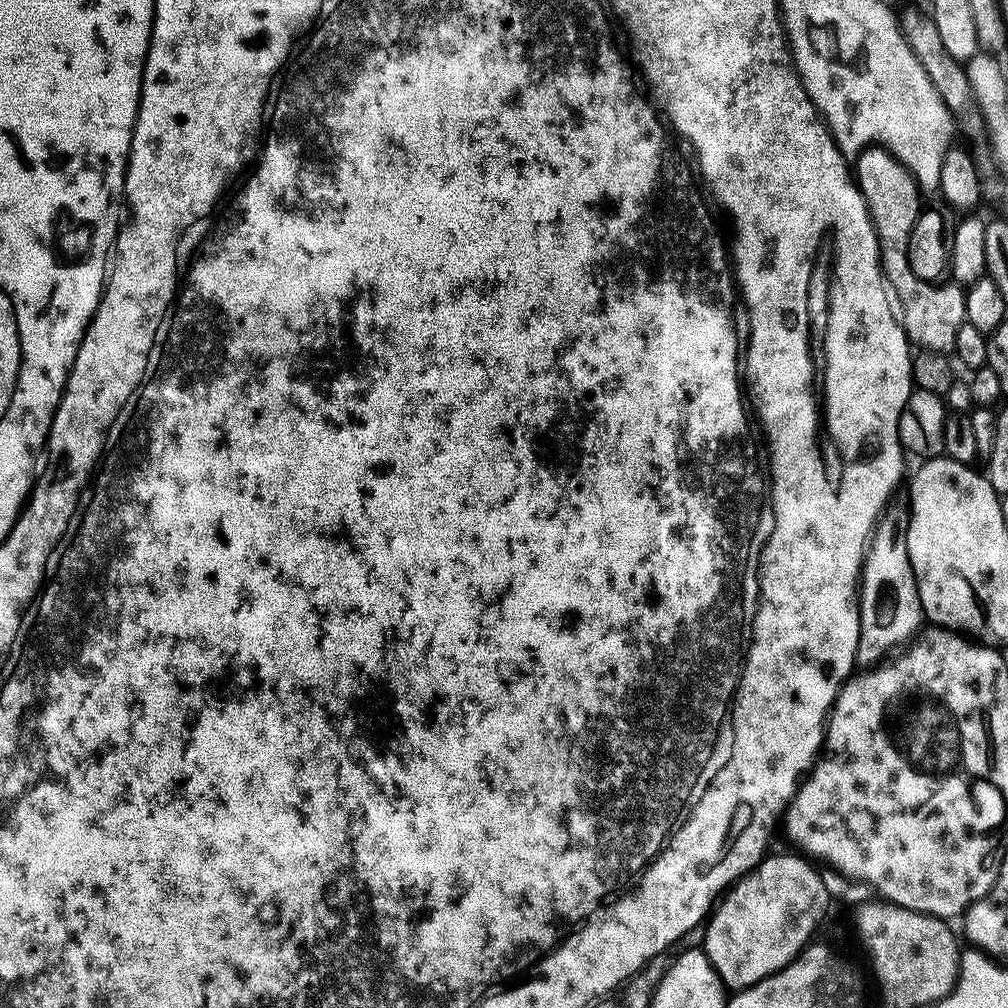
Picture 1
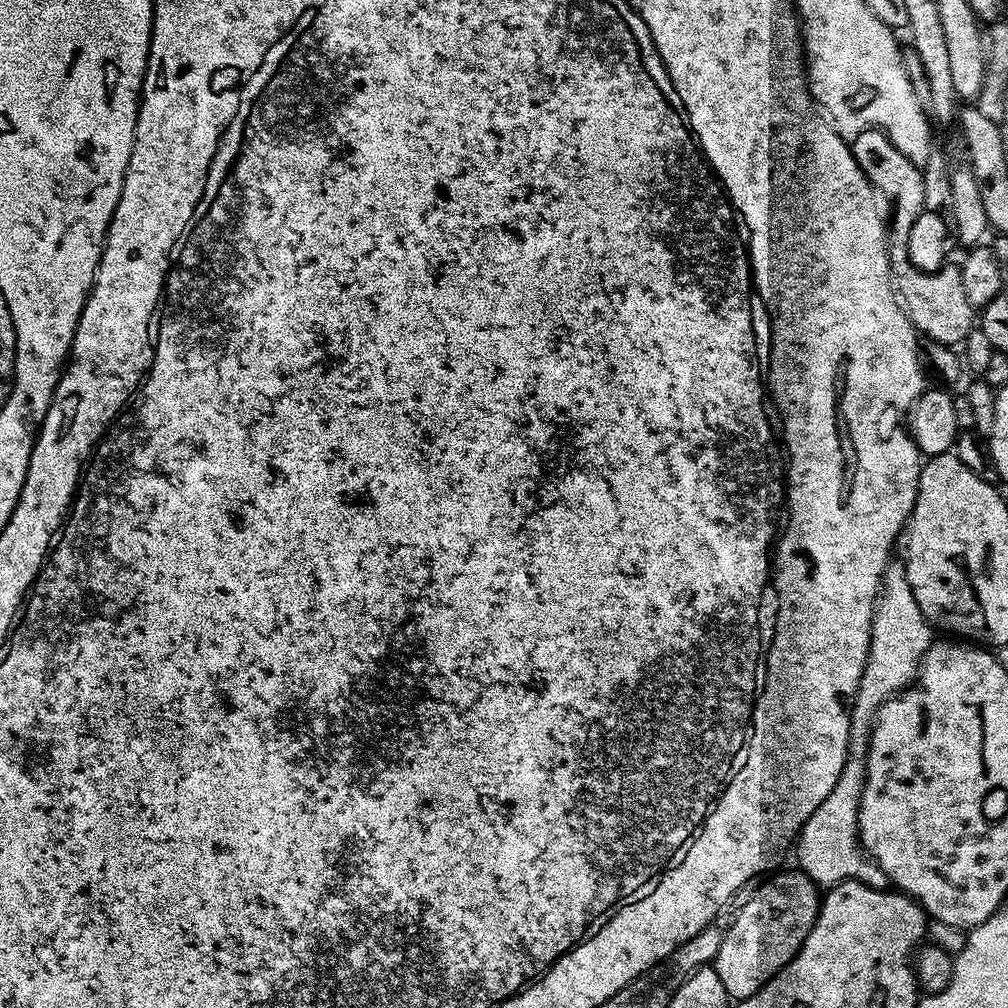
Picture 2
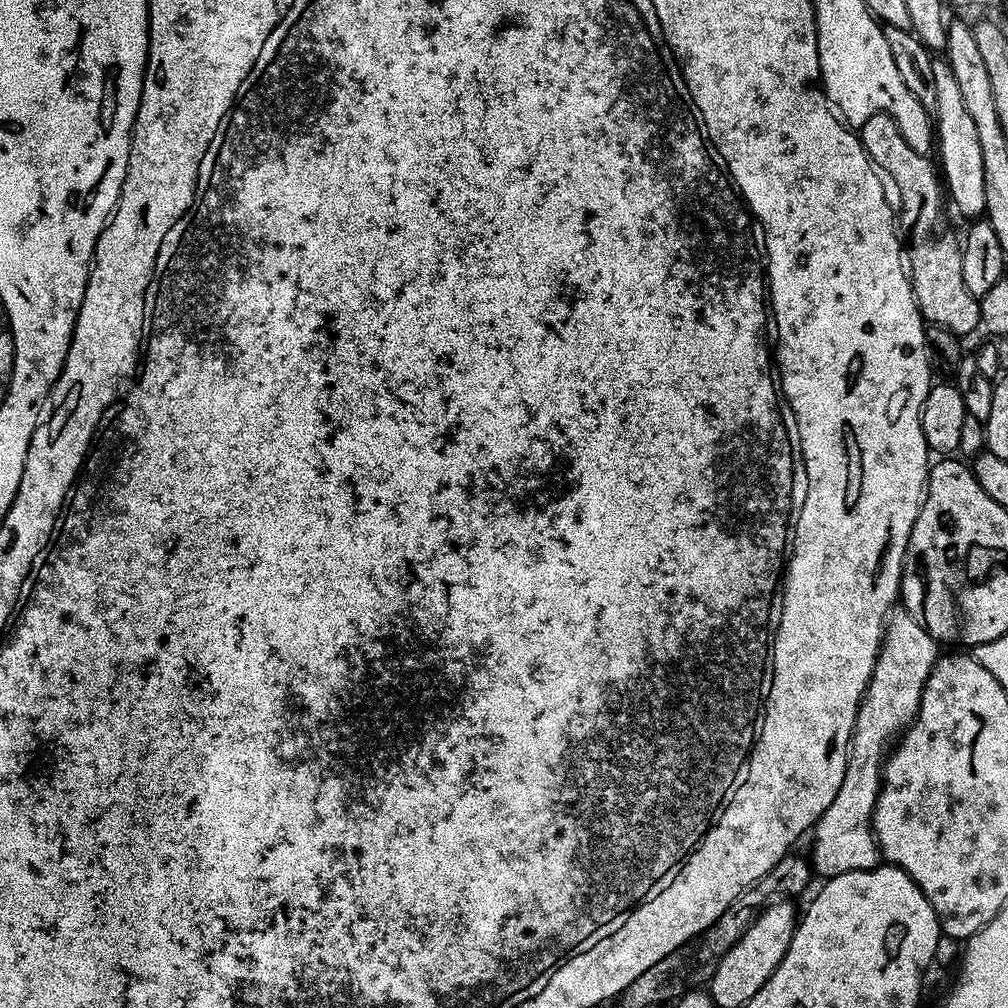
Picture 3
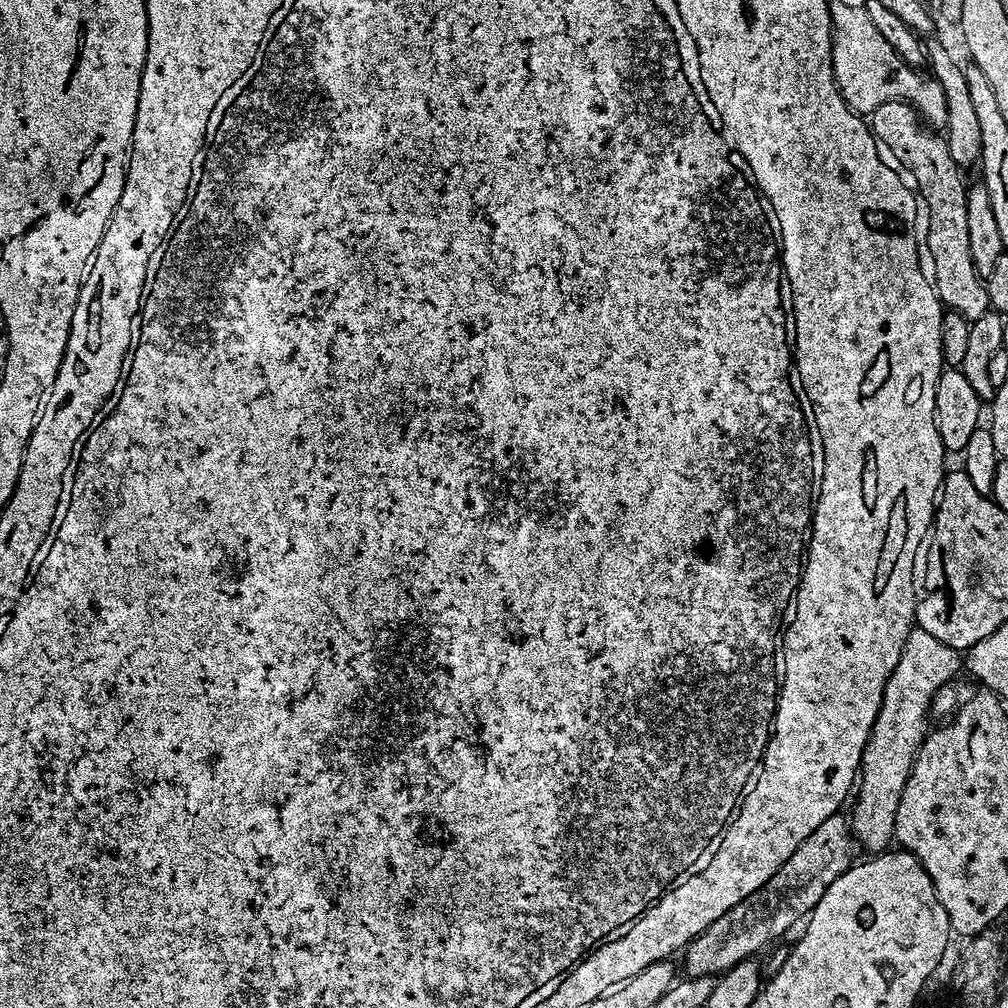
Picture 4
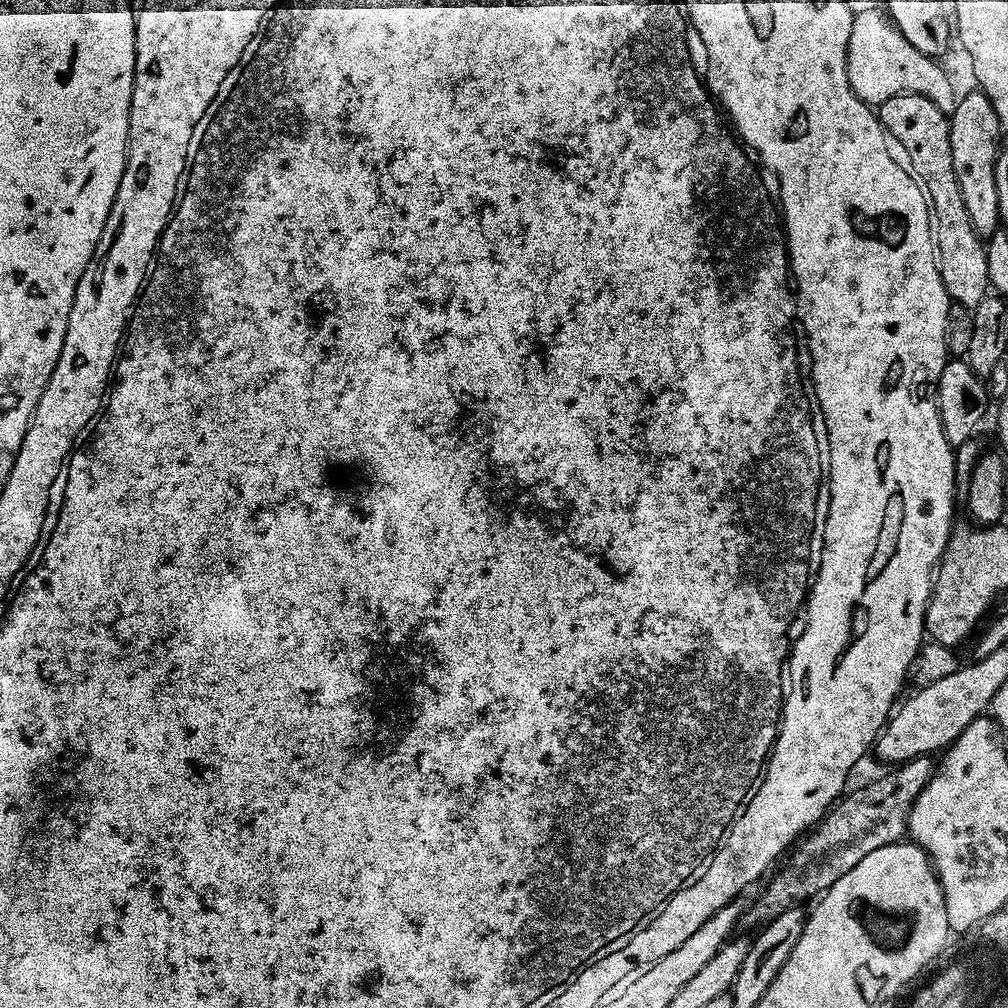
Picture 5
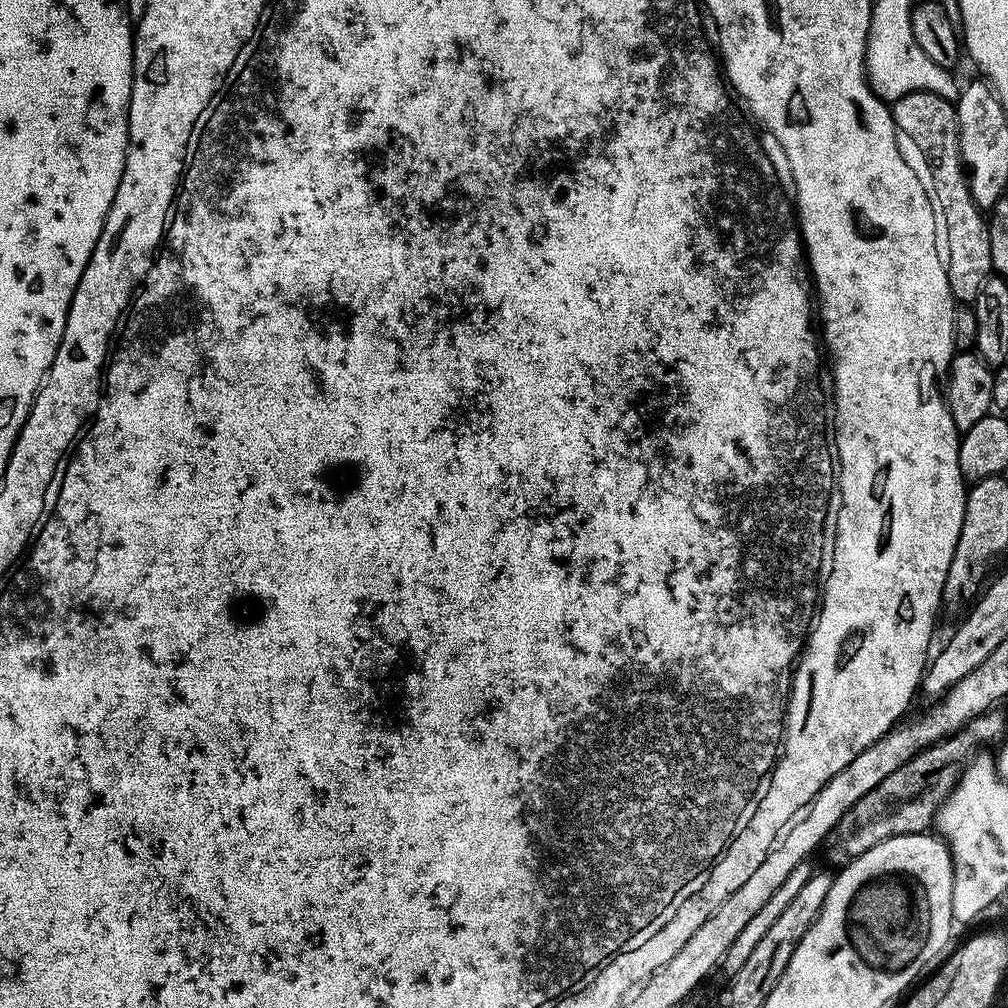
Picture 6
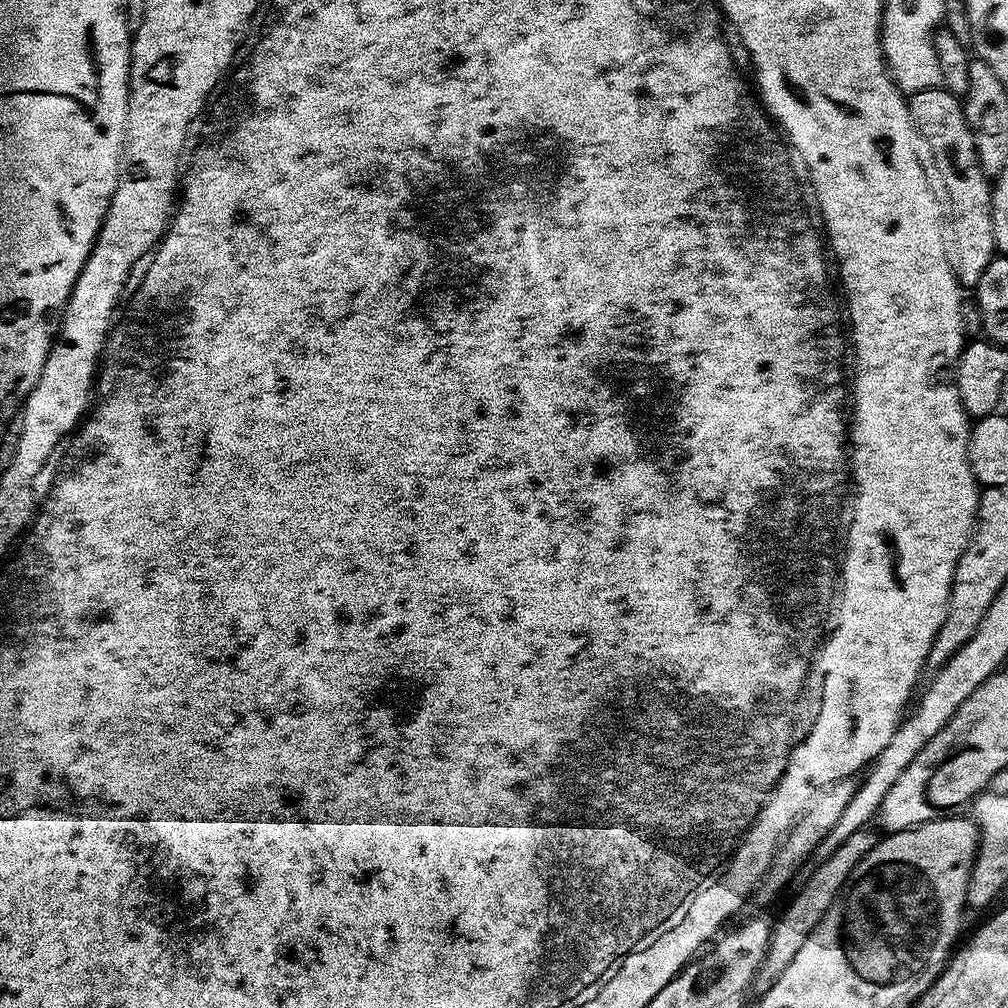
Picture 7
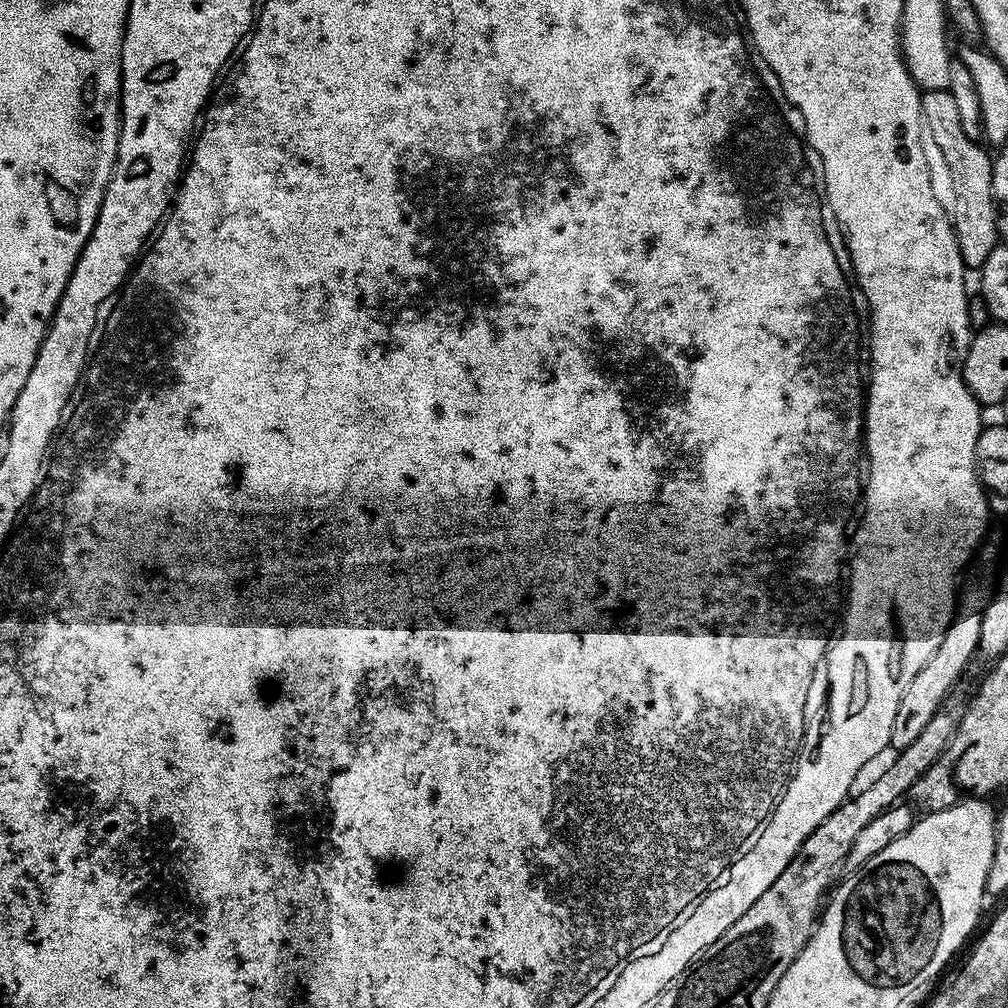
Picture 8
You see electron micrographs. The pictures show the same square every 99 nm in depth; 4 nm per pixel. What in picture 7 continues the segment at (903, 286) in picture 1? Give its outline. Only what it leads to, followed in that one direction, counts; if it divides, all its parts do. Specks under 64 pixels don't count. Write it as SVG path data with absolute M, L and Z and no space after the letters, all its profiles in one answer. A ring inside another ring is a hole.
M931 88L911 93L907 97L909 119L915 139L920 140L920 148L915 149L918 166L924 172L924 183L930 186L935 207L940 209L940 235L942 237L942 255L949 269L959 283L968 290L975 289L986 266L990 266L993 256L997 255L994 246L994 226L992 225L992 189L989 177L980 169L972 130L964 117L964 105L961 97L955 96L947 88Z

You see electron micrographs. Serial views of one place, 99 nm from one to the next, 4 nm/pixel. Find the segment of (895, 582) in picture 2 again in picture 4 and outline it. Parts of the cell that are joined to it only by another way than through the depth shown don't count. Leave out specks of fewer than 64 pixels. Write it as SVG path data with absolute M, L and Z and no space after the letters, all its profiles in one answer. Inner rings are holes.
M918 626L909 631L897 665L884 683L880 709L864 746L858 769L858 783L851 801L850 832L855 843L859 847L861 844L868 851L865 853L883 853L893 843L900 792L912 769L916 751L920 749L926 735L924 715L929 715L932 699L938 689L951 685L956 671L960 672L961 668L957 649L938 642L938 638L930 638L930 634L926 634L926 630Z

